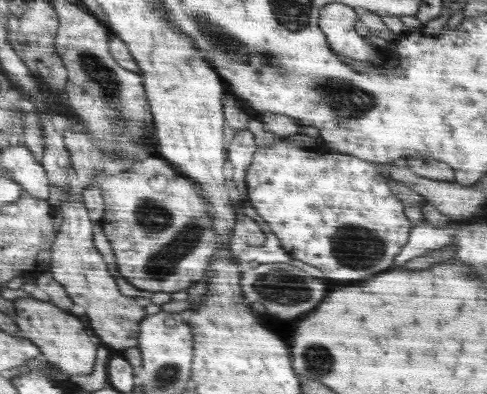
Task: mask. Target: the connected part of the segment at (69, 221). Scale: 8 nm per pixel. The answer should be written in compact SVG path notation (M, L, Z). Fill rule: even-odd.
M72 187L66 188L64 201L60 203L57 211L62 214L63 220L58 229L58 234L52 242L52 266L48 269L52 273L52 279L66 290L68 297L72 299L74 304L84 307L85 315L90 318L89 325L94 329L94 335L97 335L106 347L122 352L137 347L137 339L140 337L141 331L140 323L147 317L145 304L139 300L125 297L120 293L114 276L106 267L106 262L93 241L94 223L89 218L89 208L84 204L83 195Z

